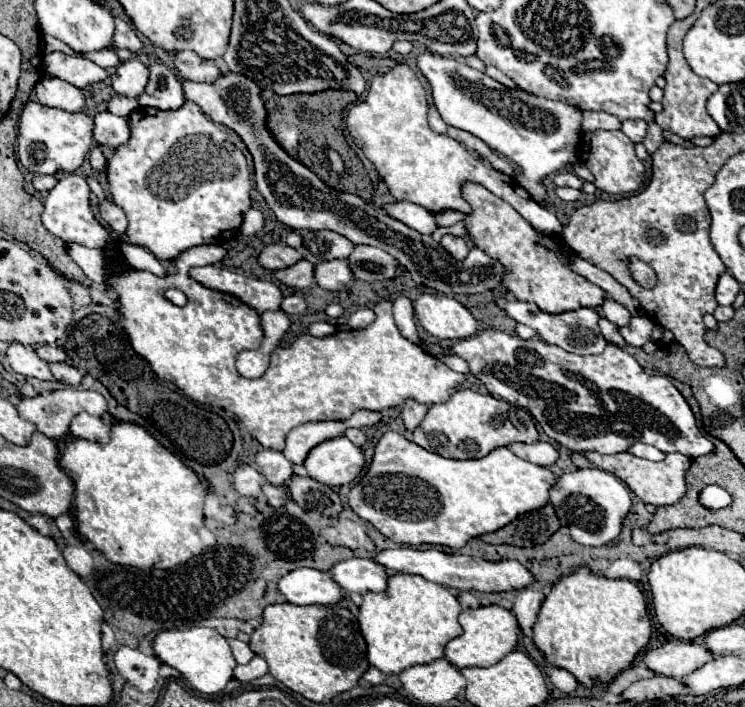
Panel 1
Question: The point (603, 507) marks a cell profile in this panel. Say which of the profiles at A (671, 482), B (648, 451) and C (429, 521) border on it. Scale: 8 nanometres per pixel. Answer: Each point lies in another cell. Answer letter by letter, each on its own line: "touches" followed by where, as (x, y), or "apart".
A: touches (613, 474)
B: apart
C: touches (550, 490)

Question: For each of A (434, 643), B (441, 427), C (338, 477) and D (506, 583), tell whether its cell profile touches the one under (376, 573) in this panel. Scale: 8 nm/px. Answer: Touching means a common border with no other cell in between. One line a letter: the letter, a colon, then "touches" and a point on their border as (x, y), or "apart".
A: touches (381, 591)
B: apart
C: apart
D: touches (381, 564)

